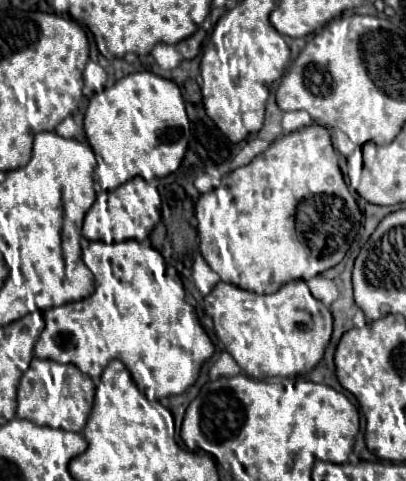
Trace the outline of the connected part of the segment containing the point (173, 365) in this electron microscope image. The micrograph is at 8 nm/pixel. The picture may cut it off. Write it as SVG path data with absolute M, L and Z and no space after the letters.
M124 240L111 244L88 242L82 258L94 275L94 294L84 300L44 312L46 328L42 330L34 346L34 356L60 364L74 364L80 368L80 372L92 378L100 378L106 364L118 358L126 364L136 386L140 392L144 392L148 400L182 394L188 386L196 382L204 360L214 354L214 344L204 332L194 308L186 302L186 294L177 270L147 241Z

